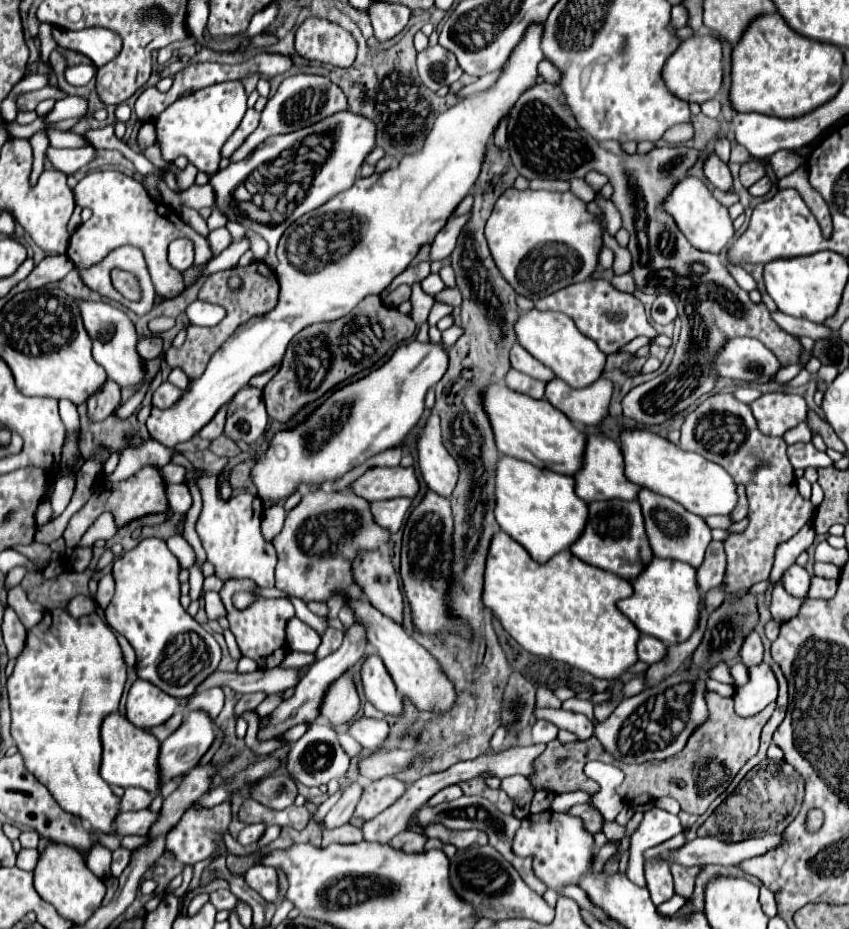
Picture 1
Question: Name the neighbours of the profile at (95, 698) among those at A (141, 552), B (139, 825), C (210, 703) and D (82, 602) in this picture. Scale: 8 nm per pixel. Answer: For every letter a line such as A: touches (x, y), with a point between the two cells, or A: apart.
A: touches (108, 626)
B: touches (115, 823)
C: apart
D: touches (76, 616)

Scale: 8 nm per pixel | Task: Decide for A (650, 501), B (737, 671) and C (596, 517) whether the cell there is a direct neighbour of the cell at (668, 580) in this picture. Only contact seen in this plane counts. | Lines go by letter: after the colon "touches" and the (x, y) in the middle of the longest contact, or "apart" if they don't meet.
A: touches (677, 560)
B: apart
C: touches (642, 568)

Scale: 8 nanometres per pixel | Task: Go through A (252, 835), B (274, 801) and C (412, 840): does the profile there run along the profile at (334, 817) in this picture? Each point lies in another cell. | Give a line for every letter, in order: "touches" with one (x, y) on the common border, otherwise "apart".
A: apart
B: apart
C: apart

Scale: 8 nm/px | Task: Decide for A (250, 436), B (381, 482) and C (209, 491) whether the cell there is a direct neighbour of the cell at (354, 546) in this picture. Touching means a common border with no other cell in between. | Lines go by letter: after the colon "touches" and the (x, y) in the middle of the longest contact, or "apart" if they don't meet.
A: apart
B: touches (358, 496)
C: touches (275, 563)

